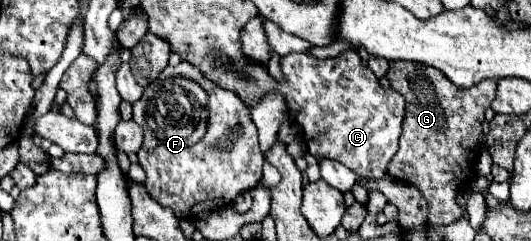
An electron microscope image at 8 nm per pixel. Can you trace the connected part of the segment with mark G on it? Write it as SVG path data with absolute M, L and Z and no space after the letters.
M392 63L388 71L388 81L394 91L398 91L406 99L406 115L402 119L402 135L398 153L388 163L388 175L396 181L414 185L428 203L428 225L452 225L468 217L468 213L458 205L456 197L462 187L470 187L476 179L476 159L480 155L480 139L482 139L482 121L484 111L492 105L496 95L496 81L484 81L484 85L474 85L470 89L454 87L442 73L432 67L422 67L418 63Z

